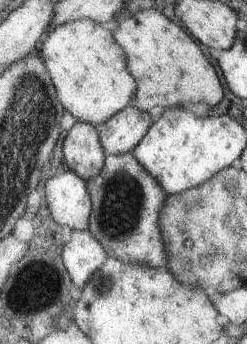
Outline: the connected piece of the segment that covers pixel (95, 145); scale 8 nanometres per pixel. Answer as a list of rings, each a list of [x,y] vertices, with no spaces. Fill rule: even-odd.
[[[77,120],[61,143],[63,159],[69,170],[87,181],[102,171],[106,152],[90,123]]]

